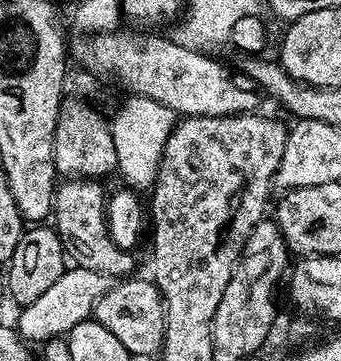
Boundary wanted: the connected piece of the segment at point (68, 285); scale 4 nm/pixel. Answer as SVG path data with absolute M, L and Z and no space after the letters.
M77 267L67 268L66 272L36 299L36 303L25 306L16 322L19 337L27 343L43 343L50 337L61 337L69 334L72 327L81 321L89 321L94 316L96 303L106 294L113 285L115 278L108 275L100 275L100 271L88 271Z

